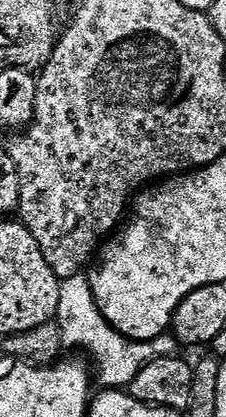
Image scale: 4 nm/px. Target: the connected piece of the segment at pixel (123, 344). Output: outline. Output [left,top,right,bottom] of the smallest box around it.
[55,274,179,389]

